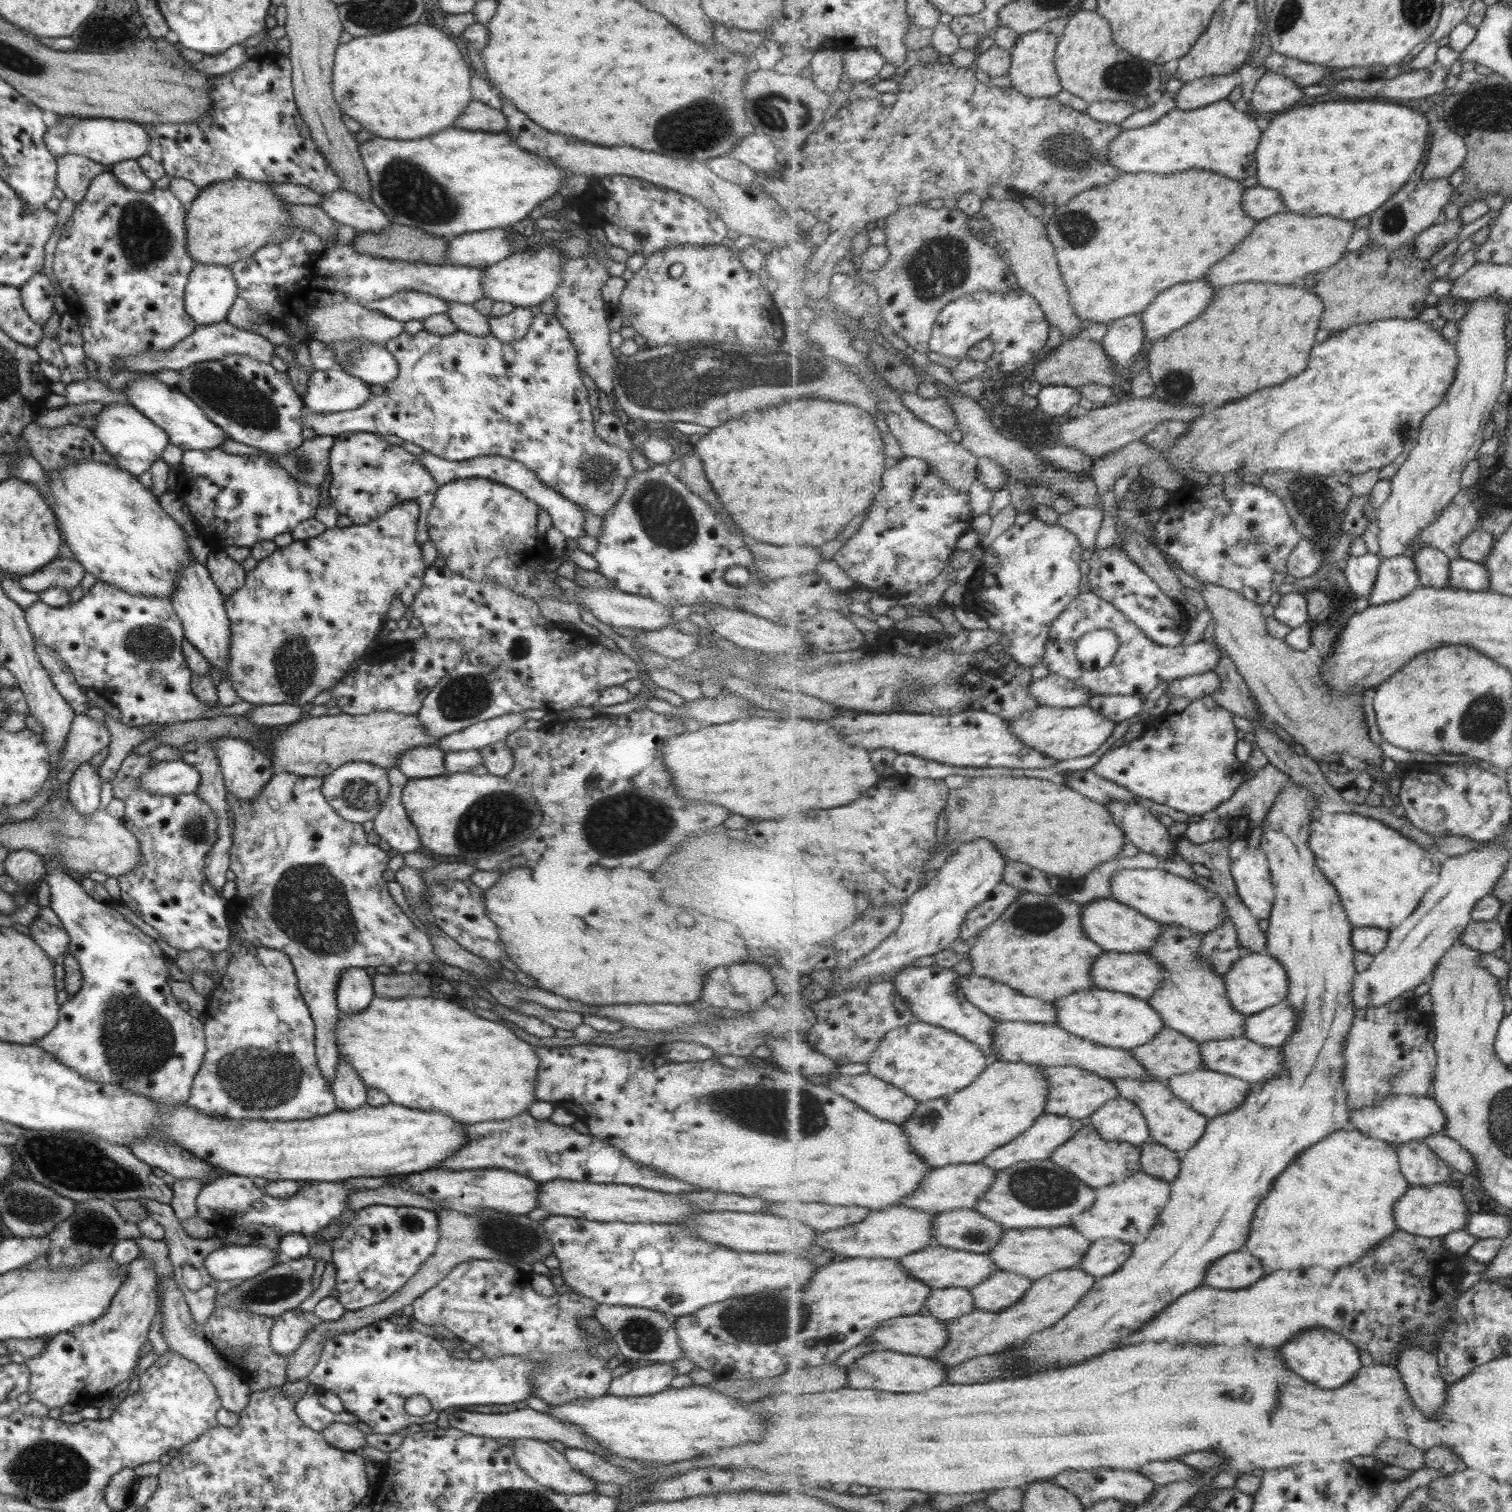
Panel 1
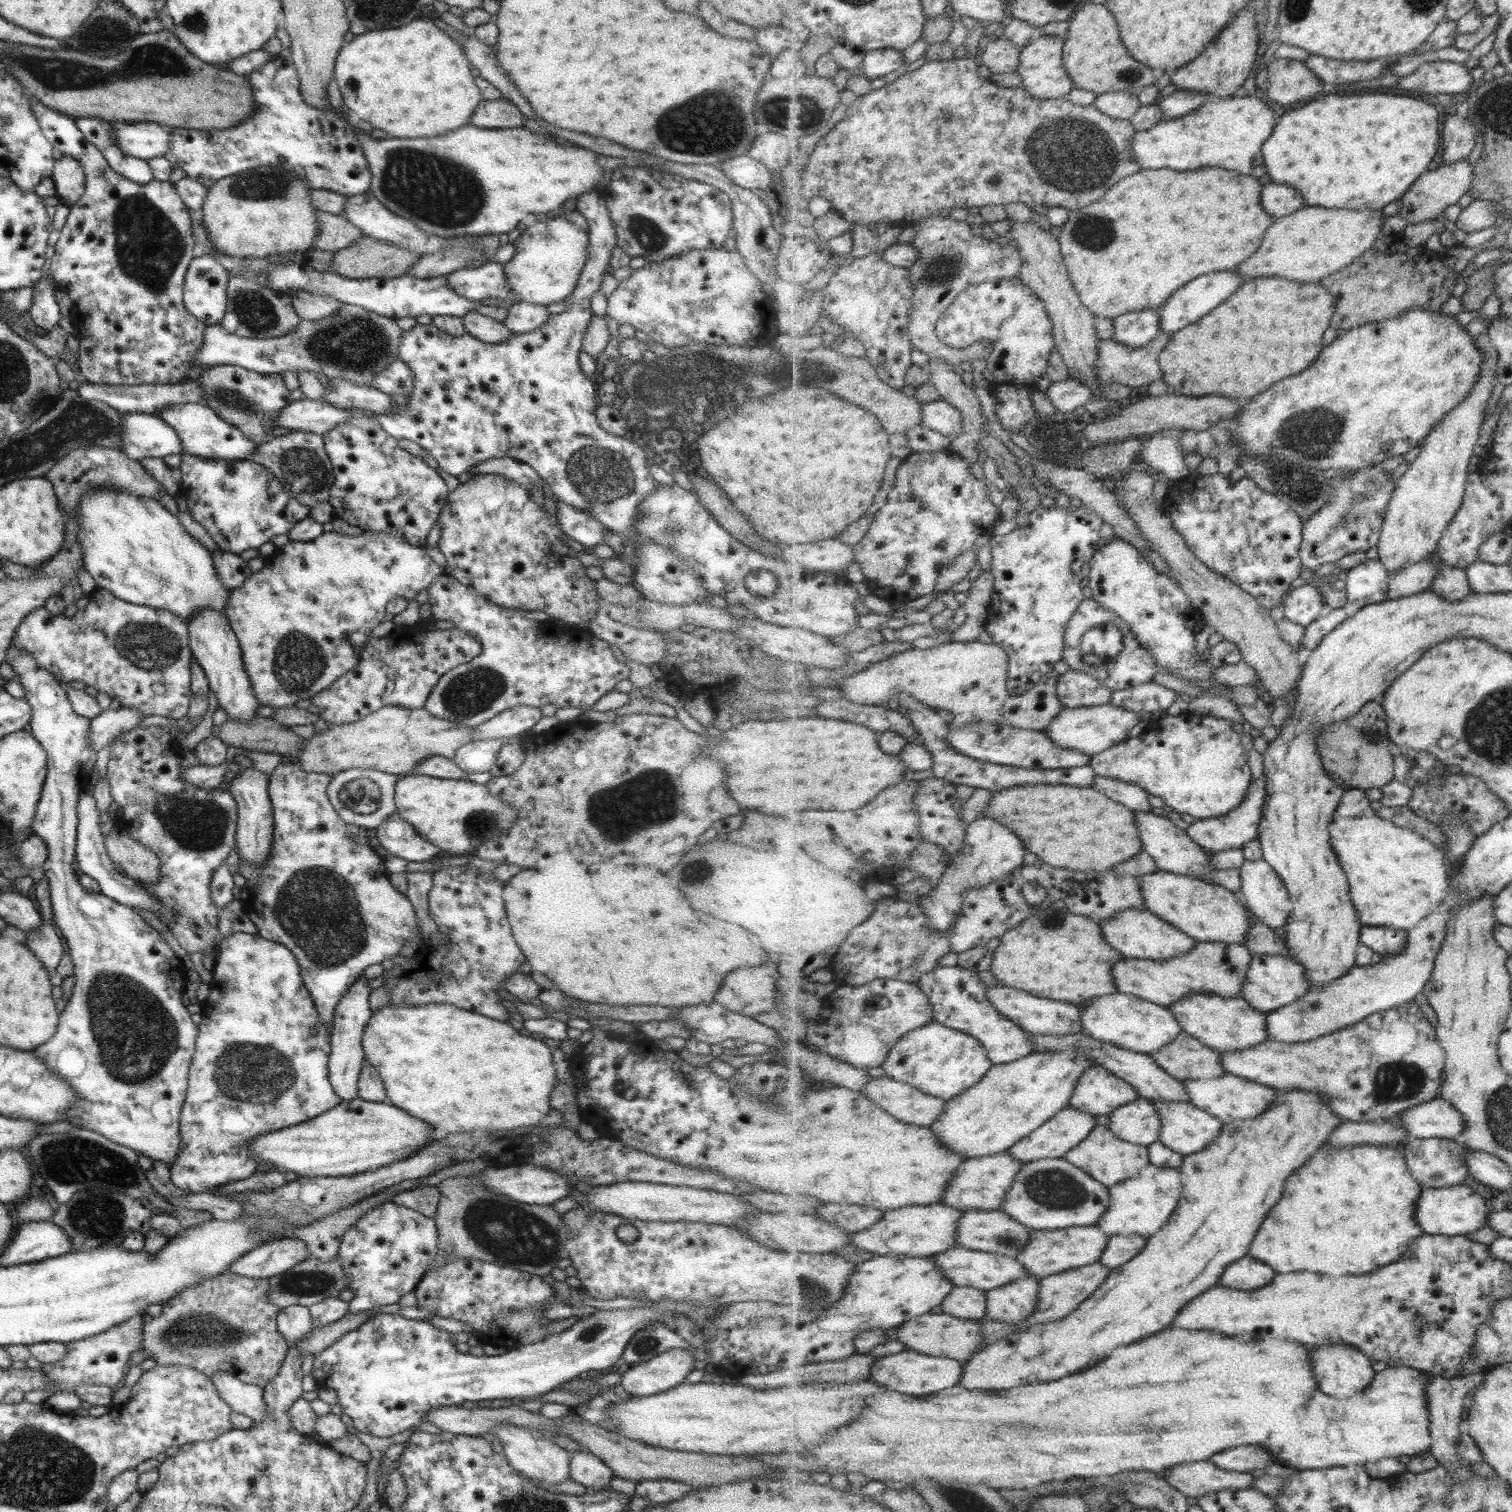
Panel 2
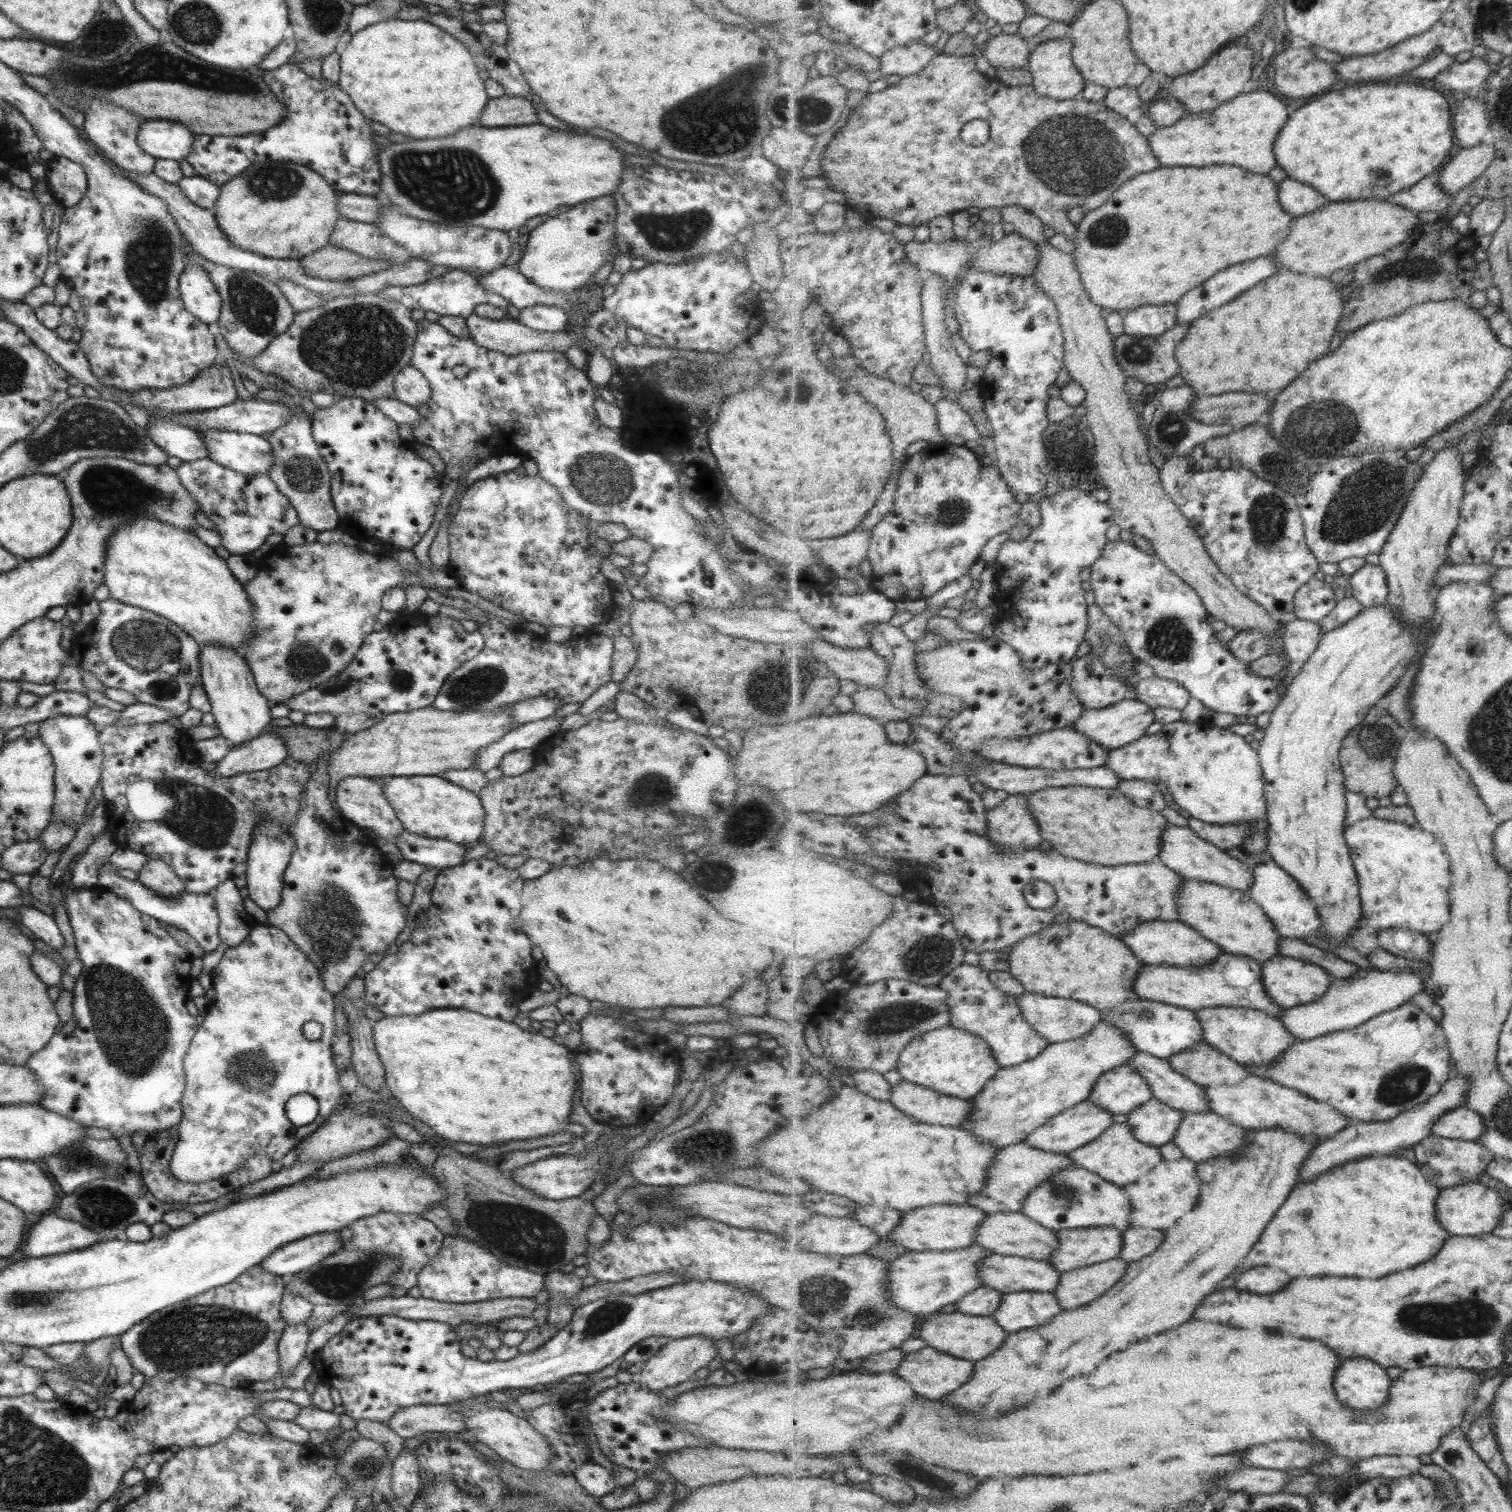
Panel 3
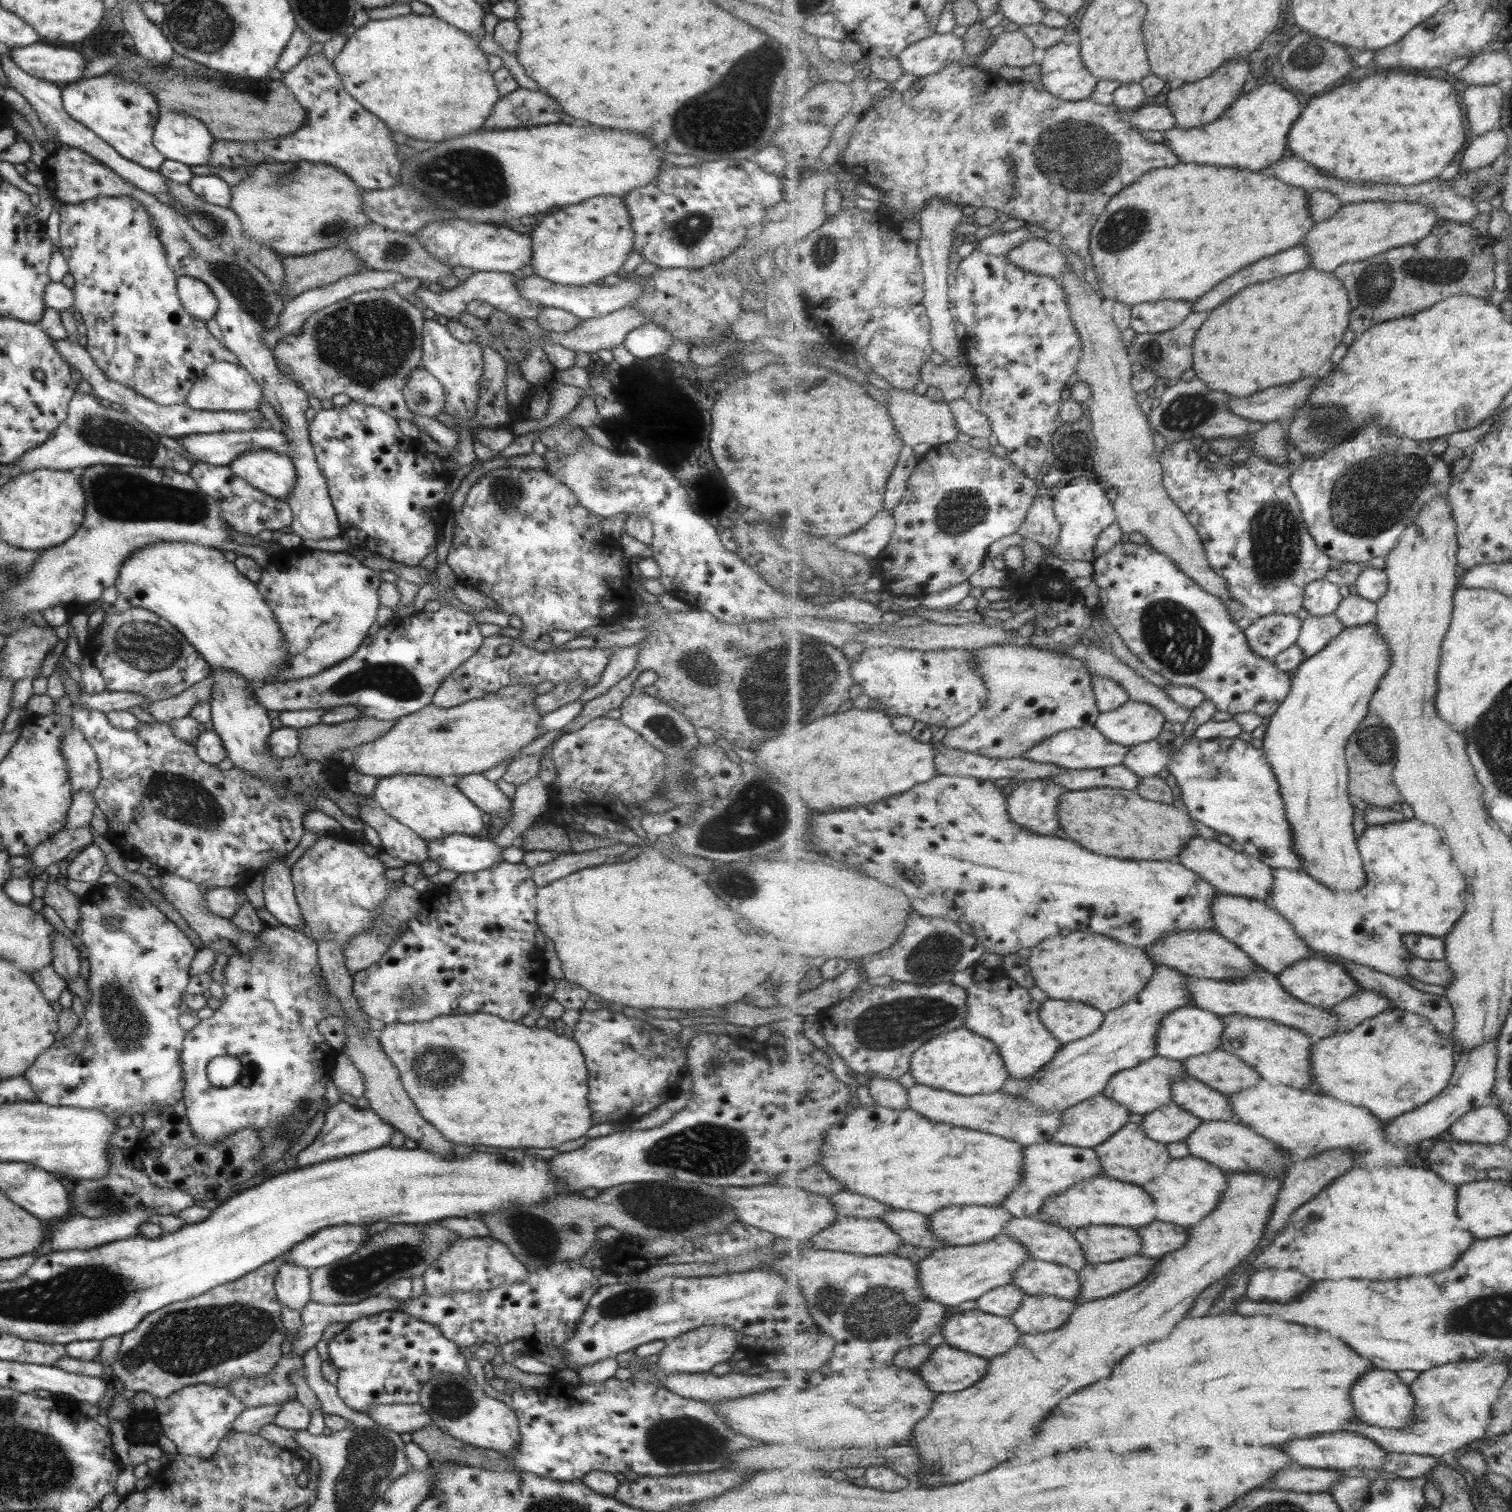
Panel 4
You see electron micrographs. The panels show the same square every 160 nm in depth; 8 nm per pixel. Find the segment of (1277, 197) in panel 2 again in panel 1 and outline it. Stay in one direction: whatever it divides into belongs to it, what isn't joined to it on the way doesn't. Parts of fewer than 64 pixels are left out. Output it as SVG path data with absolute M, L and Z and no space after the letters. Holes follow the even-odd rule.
M1261 186L1249 188L1243 196L1242 205L1245 206L1247 215L1257 222L1286 211L1283 195L1277 190L1269 190L1269 188L1261 188Z

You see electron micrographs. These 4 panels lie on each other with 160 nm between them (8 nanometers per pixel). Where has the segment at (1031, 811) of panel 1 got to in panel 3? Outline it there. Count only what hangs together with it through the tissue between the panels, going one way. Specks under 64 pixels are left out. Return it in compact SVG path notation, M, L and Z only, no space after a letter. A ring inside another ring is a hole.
M1066 786L1030 793L1042 837L1067 858L1105 866L1139 864L1159 858L1162 834L1171 825L1159 810L1141 807L1118 788Z

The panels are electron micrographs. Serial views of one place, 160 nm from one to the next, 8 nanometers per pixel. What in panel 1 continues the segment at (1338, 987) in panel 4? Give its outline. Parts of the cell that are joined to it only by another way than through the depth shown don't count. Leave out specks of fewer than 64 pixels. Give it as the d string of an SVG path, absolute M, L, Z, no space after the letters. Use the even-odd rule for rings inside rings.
M1250 953L1243 957L1234 968L1224 976L1226 989L1229 990L1234 1007L1245 1015L1261 1013L1286 1000L1290 994L1290 977L1286 967L1274 955L1266 953Z

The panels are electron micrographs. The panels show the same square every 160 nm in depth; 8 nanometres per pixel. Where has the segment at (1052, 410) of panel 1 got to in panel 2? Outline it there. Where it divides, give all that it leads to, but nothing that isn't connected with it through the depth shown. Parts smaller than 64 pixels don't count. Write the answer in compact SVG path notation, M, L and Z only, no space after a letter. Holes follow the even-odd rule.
M1075 378L1054 382L1045 393L1059 413L1073 412L1093 399L1092 390Z

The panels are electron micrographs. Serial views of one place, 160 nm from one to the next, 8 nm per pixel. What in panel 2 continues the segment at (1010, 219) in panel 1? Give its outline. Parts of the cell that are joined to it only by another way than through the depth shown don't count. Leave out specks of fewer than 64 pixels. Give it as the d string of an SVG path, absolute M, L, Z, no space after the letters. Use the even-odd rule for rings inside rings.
M989 205L979 209L978 220L980 221L1009 221L1011 223L1012 229L1007 238L1016 242L1023 259L1022 271L1018 274L1018 279L1022 279L1027 286L1031 287L1046 304L1049 317L1054 323L1056 346L1070 376L1092 390L1093 400L1106 399L1100 394L1102 391L1100 388L1109 384L1102 384L1098 378L1098 342L1101 340L1096 323L1098 317L1094 315L1094 311L1086 307L1083 299L1079 297L1079 292L1075 291L1059 239L1033 222L1010 220L1004 205Z

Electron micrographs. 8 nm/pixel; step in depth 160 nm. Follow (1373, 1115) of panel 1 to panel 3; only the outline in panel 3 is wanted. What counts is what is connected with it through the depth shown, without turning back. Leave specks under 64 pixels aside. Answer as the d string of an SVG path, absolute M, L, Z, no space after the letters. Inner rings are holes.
M1466 1106L1452 1110L1449 1114L1443 1114L1439 1122L1433 1128L1433 1134L1443 1138L1455 1140L1467 1140L1477 1142L1487 1133L1487 1120L1483 1115Z

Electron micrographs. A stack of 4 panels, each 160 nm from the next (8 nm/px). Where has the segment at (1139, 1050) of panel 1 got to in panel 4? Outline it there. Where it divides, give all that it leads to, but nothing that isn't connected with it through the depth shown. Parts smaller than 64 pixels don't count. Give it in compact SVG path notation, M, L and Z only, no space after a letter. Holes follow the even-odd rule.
M1223 1049L1212 1050L1182 1061L1189 1076L1227 1095L1254 1088L1263 1079L1250 1063Z

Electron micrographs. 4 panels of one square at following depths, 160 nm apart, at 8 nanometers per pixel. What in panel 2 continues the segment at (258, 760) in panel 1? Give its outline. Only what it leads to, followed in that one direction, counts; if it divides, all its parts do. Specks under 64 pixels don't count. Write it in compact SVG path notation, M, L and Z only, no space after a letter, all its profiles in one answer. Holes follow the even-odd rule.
M253 767L237 774L228 781L226 791L235 801L236 829L235 844L237 854L244 861L258 869L268 857L272 833L272 806L268 795L268 776L257 772Z

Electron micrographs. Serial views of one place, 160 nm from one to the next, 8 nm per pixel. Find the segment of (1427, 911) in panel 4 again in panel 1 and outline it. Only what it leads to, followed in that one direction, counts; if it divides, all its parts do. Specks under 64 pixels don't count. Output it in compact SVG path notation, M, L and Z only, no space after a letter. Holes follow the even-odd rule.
M1320 811L1310 831L1310 847L1318 855L1318 865L1331 878L1331 884L1339 886L1342 905L1355 927L1392 931L1413 916L1423 897L1439 882L1442 864L1434 851L1379 819Z

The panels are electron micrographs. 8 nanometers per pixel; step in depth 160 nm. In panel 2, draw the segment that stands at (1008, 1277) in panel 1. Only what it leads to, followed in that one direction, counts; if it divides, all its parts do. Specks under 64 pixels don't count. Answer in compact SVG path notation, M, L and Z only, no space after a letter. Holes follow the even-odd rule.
M1029 1277L998 1289L986 1291L986 1316L996 1321L1014 1325L1026 1321L1038 1309L1041 1298L1040 1281Z

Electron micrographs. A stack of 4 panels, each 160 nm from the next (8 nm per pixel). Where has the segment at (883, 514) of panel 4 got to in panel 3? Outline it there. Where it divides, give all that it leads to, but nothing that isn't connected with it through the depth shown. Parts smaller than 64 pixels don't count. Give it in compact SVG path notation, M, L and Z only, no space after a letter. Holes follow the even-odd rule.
M857 528L843 536L809 540L809 546L830 574L853 580L858 591L864 593L871 586L871 581L859 574L858 566L868 558L871 539L872 530Z

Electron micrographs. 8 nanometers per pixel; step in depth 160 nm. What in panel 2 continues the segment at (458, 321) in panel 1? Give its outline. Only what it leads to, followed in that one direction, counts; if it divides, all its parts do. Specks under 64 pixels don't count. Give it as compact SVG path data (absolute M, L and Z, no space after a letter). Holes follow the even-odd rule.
M474 309L460 319L465 333L487 344L497 344L511 335L511 332L499 321L483 316Z

